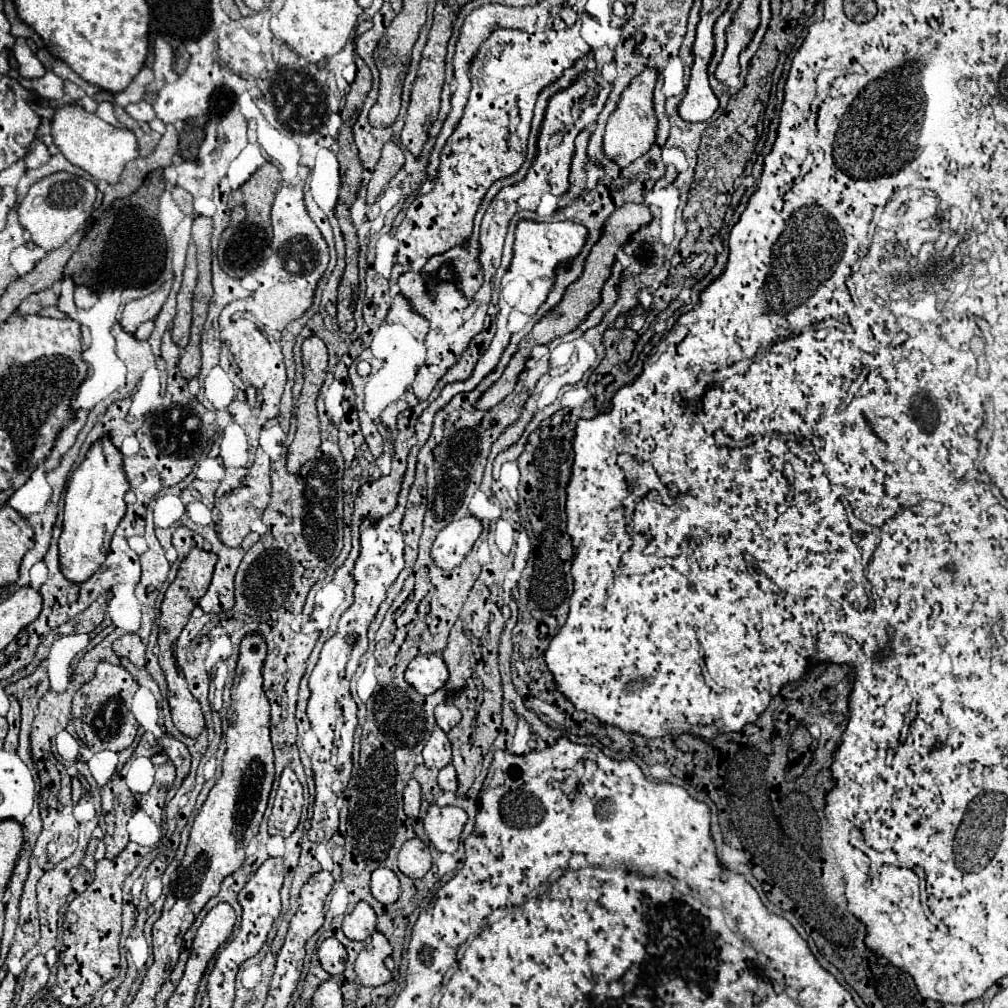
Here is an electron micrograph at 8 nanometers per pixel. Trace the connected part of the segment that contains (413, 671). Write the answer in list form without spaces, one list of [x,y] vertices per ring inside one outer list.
[[[423,654],[411,660],[405,672],[405,680],[419,692],[419,694],[433,694],[445,686],[449,680],[447,664],[437,654]]]

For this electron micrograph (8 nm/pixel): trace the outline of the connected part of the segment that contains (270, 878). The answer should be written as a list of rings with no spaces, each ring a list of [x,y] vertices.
[[[269,858],[267,862],[261,864],[261,868],[255,872],[255,876],[243,886],[243,890],[239,892],[239,904],[243,908],[243,916],[241,916],[241,932],[239,936],[229,942],[221,954],[217,956],[215,960],[215,974],[219,974],[219,970],[223,970],[223,978],[209,978],[207,982],[227,982],[227,990],[231,990],[231,994],[227,994],[227,1000],[231,1002],[233,1006],[233,998],[235,998],[235,974],[237,974],[237,968],[241,966],[241,962],[245,962],[247,958],[255,956],[261,946],[265,944],[265,938],[267,938],[267,932],[271,930],[271,924],[275,922],[275,918],[279,916],[281,912],[281,900],[279,900],[279,890],[281,890],[281,884],[283,884],[283,862],[281,858]]]

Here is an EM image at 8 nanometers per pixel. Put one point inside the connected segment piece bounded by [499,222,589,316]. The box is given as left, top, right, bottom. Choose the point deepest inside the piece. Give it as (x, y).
(540, 249)

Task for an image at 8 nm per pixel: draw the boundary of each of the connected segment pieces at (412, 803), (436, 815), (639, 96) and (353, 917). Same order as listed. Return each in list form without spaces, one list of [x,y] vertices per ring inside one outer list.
[[[415,778],[409,780],[405,792],[403,792],[403,800],[405,800],[405,814],[409,818],[417,818],[419,814],[419,806],[421,806],[421,786]]]
[[[431,804],[425,816],[425,832],[431,844],[439,852],[455,852],[459,846],[459,836],[467,822],[467,812],[457,806],[437,806]]]
[[[645,68],[627,86],[627,90],[621,94],[619,106],[617,106],[617,110],[611,114],[611,118],[607,122],[605,136],[603,136],[603,150],[619,166],[629,166],[633,160],[647,154],[649,148],[655,144],[659,120],[657,120],[655,110],[653,110],[653,88],[655,88],[657,78],[659,78],[659,72],[655,68]]]
[[[359,902],[343,920],[343,934],[351,940],[365,940],[375,932],[375,912],[367,902]]]

